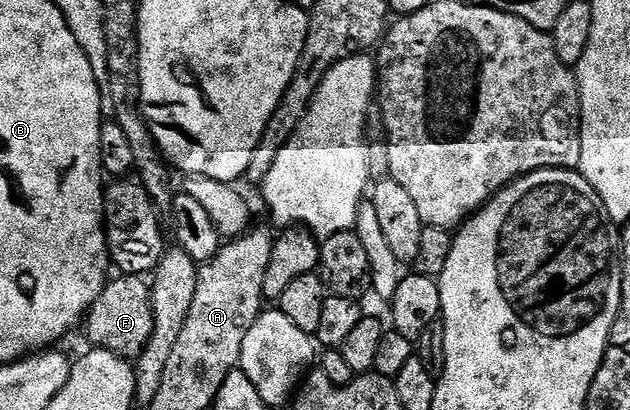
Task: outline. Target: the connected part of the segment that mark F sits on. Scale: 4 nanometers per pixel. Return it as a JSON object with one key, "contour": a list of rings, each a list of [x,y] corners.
{"contour":[[[118,275],[103,289],[94,306],[84,318],[86,337],[94,347],[112,351],[117,357],[137,359],[142,348],[152,339],[154,311],[150,285],[138,275]]]}

